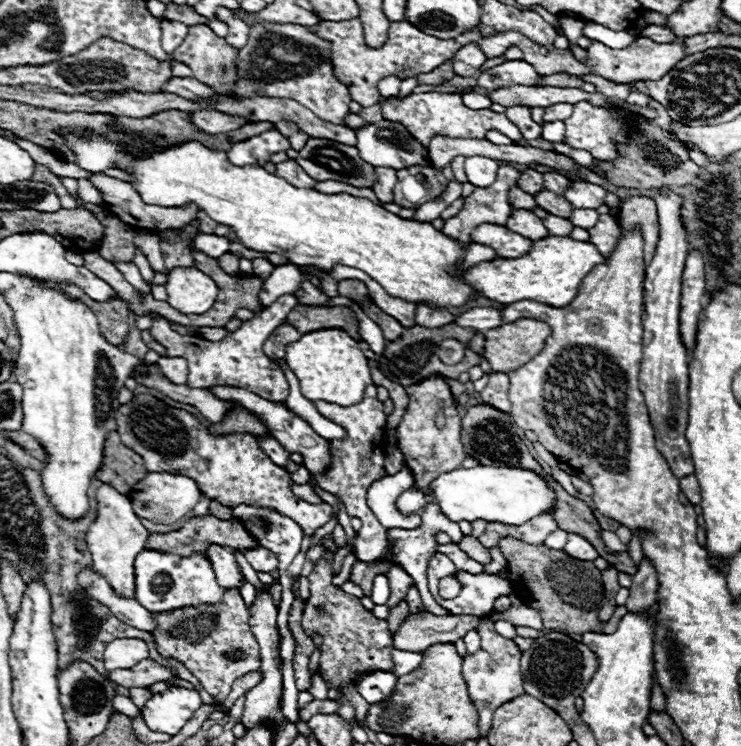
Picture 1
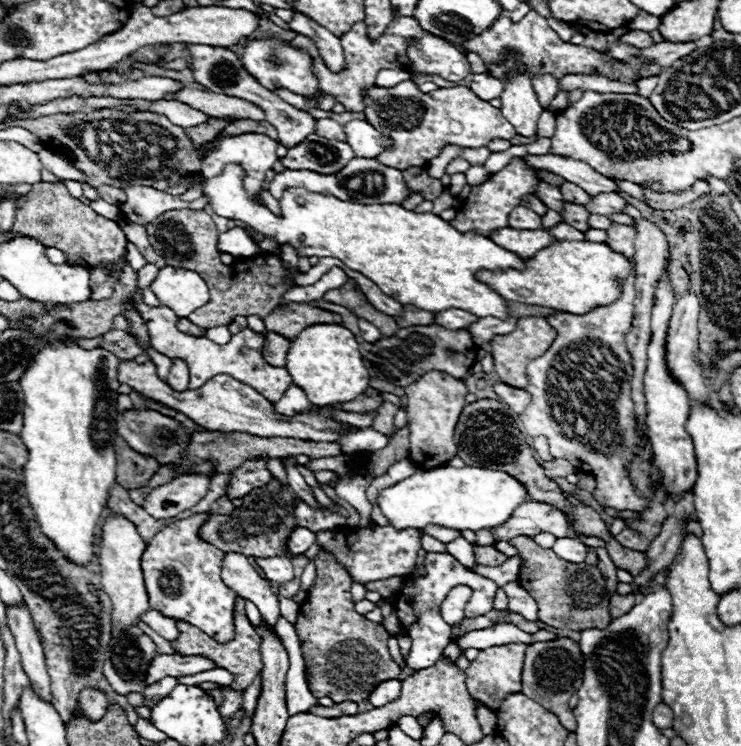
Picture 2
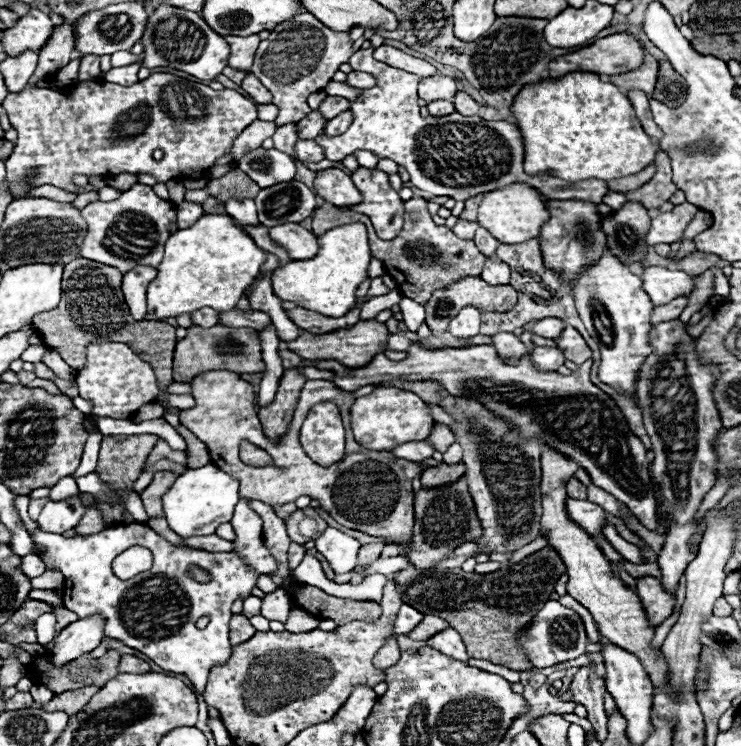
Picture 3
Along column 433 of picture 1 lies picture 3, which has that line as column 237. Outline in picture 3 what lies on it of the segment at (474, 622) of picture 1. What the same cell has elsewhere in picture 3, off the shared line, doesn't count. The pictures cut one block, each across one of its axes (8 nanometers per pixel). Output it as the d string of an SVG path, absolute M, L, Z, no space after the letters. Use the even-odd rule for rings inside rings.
M234 614L230 620L230 642L232 646L238 646L242 642L248 642L256 634L256 628L250 624L250 620L242 614Z

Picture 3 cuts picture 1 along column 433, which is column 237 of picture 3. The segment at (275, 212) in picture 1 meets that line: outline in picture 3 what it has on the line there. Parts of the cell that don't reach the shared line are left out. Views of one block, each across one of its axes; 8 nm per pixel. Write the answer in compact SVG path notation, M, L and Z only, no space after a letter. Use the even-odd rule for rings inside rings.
M204 214L194 226L176 230L168 238L158 276L148 286L148 312L154 314L156 320L192 314L204 306L216 312L228 312L228 308L236 308L242 290L254 282L266 256L268 254L258 248L228 214Z

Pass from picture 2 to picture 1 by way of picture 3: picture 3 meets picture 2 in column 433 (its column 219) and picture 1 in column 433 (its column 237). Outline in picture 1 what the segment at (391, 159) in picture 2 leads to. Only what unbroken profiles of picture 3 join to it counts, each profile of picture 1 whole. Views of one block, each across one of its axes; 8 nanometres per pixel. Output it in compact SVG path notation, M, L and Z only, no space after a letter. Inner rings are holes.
M424 92L424 94L408 94L404 98L392 96L392 98L384 98L380 102L380 110L382 110L382 118L398 120L398 124L402 124L416 140L422 140L424 148L428 148L430 140L436 134L482 140L486 136L486 132L498 130L514 142L522 140L522 134L520 134L518 126L512 124L504 114L492 112L490 108L470 110L468 106L464 106L462 94L458 94L458 92Z

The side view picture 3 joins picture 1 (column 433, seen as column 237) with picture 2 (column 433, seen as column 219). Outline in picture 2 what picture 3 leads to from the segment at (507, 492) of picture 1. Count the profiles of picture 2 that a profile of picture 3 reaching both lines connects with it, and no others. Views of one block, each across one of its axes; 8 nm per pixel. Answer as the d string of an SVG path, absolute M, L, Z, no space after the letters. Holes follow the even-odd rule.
M438 466L432 470L416 470L410 478L384 488L376 502L390 526L396 530L444 526L450 530L482 530L504 524L514 508L526 500L526 490L506 472L484 470L476 466L452 468Z

